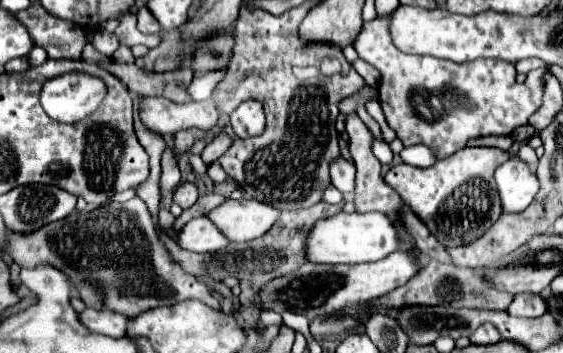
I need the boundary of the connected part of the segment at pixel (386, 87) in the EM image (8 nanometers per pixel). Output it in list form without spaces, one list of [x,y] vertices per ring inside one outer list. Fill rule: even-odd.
[[[378,16],[372,22],[366,22],[362,32],[358,34],[354,48],[362,60],[378,68],[380,72],[380,86],[378,86],[378,98],[382,112],[386,116],[388,126],[396,132],[396,136],[402,140],[404,146],[412,144],[426,144],[432,146],[438,152],[438,158],[450,156],[456,150],[466,146],[466,140],[488,136],[488,134],[512,134],[514,128],[528,124],[528,118],[538,110],[540,98],[542,98],[542,74],[546,68],[532,70],[526,78],[526,82],[516,84],[516,70],[512,64],[506,64],[502,60],[474,60],[456,64],[450,60],[440,60],[432,56],[410,56],[400,52],[390,38],[390,32],[386,32],[386,18]]]

